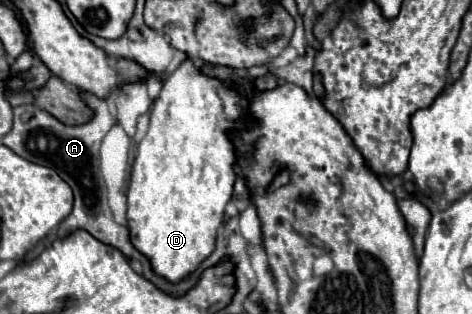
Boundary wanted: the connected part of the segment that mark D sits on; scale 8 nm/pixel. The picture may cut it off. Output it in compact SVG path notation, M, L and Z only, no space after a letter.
M191 58L183 60L177 70L169 74L159 98L153 100L149 128L145 138L137 144L137 156L131 168L127 226L133 246L151 260L151 266L159 276L165 276L171 282L193 272L215 248L215 236L225 220L225 206L231 200L233 184L237 180L235 134L257 124L249 114L249 104L251 100L241 86L203 74Z

